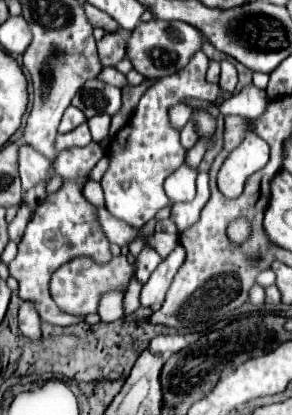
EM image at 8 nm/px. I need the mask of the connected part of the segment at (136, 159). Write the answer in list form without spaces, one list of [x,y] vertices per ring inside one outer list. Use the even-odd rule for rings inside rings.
[[[198,52],[194,56],[194,62],[190,62],[186,70],[180,70],[170,78],[158,80],[158,84],[154,84],[152,90],[148,90],[146,96],[140,100],[140,106],[132,114],[130,122],[122,128],[122,132],[110,138],[110,164],[100,180],[106,208],[114,218],[126,222],[136,230],[150,222],[156,212],[168,204],[162,184],[180,164],[184,164],[186,158],[186,148],[180,144],[180,130],[176,130],[170,122],[170,108],[184,104],[192,98],[214,102],[220,96],[220,86],[206,82],[206,70],[208,58],[204,52]]]

